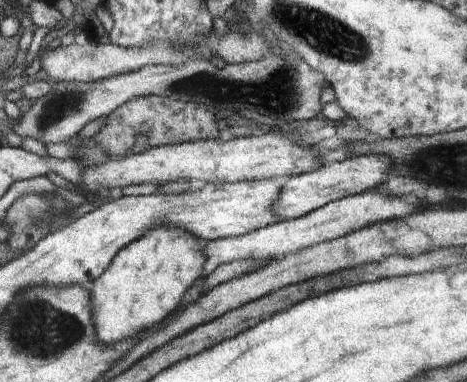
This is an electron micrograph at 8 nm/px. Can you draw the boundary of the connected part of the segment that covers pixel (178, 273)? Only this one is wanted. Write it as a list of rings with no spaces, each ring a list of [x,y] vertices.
[[[156,226],[130,242],[89,290],[98,342],[112,346],[174,315],[186,290],[201,277],[206,260],[202,240],[182,228]]]

